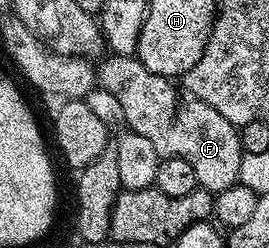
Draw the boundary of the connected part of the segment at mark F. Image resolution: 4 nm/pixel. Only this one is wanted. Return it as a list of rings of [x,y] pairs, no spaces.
[[[112,54],[98,66],[98,82],[106,92],[114,92],[122,112],[126,112],[129,131],[146,136],[154,144],[160,156],[181,158],[194,168],[199,189],[209,190],[213,196],[237,185],[244,149],[240,146],[237,126],[222,112],[214,112],[210,104],[199,100],[187,100],[176,110],[176,90],[171,81],[146,68],[139,58],[130,54]]]

